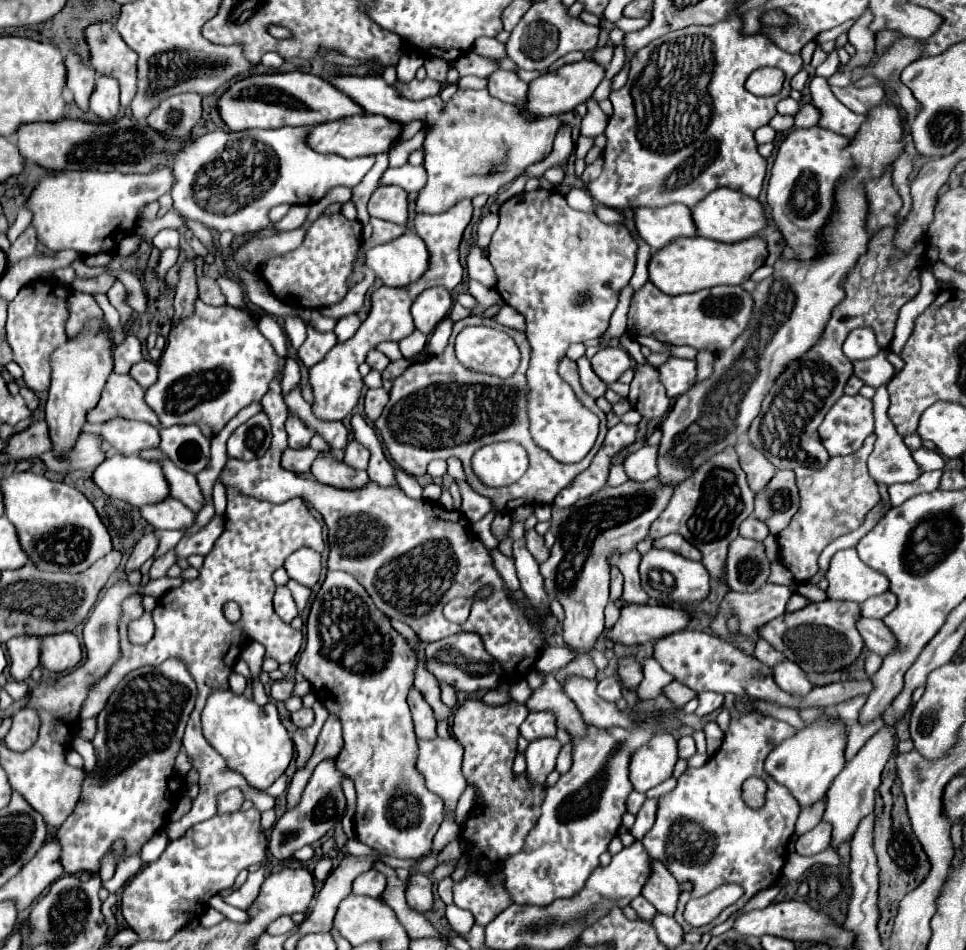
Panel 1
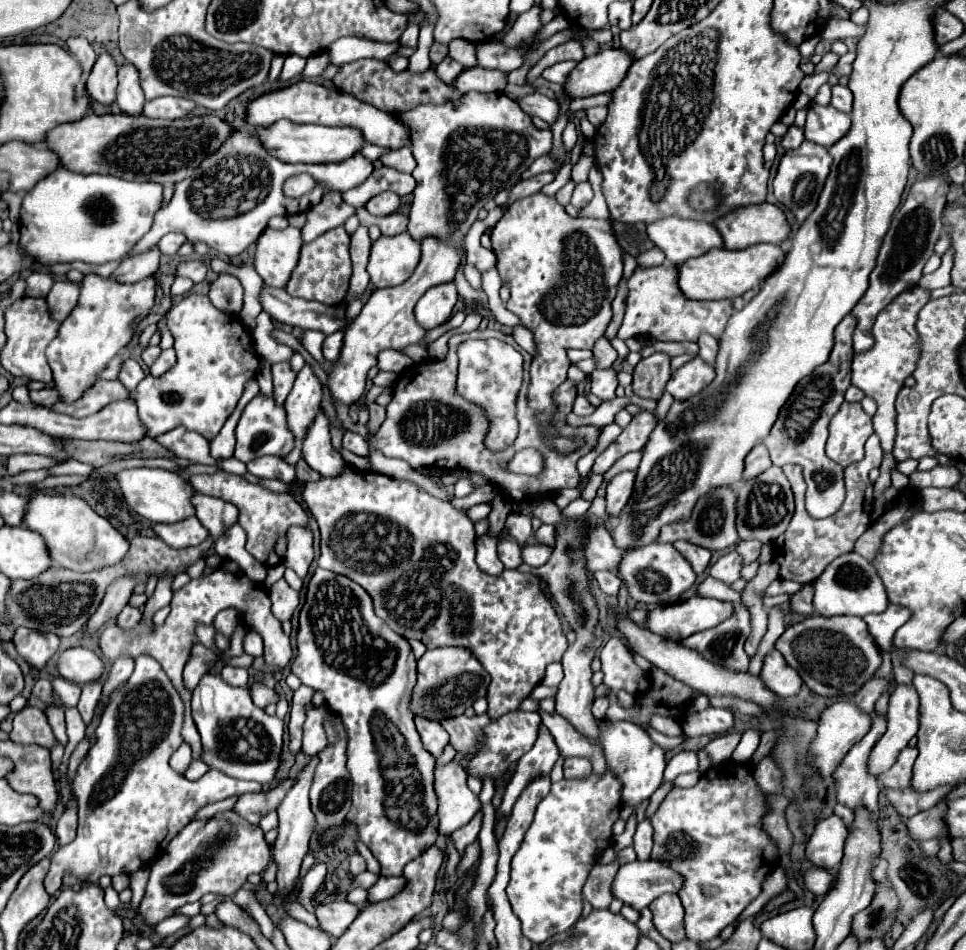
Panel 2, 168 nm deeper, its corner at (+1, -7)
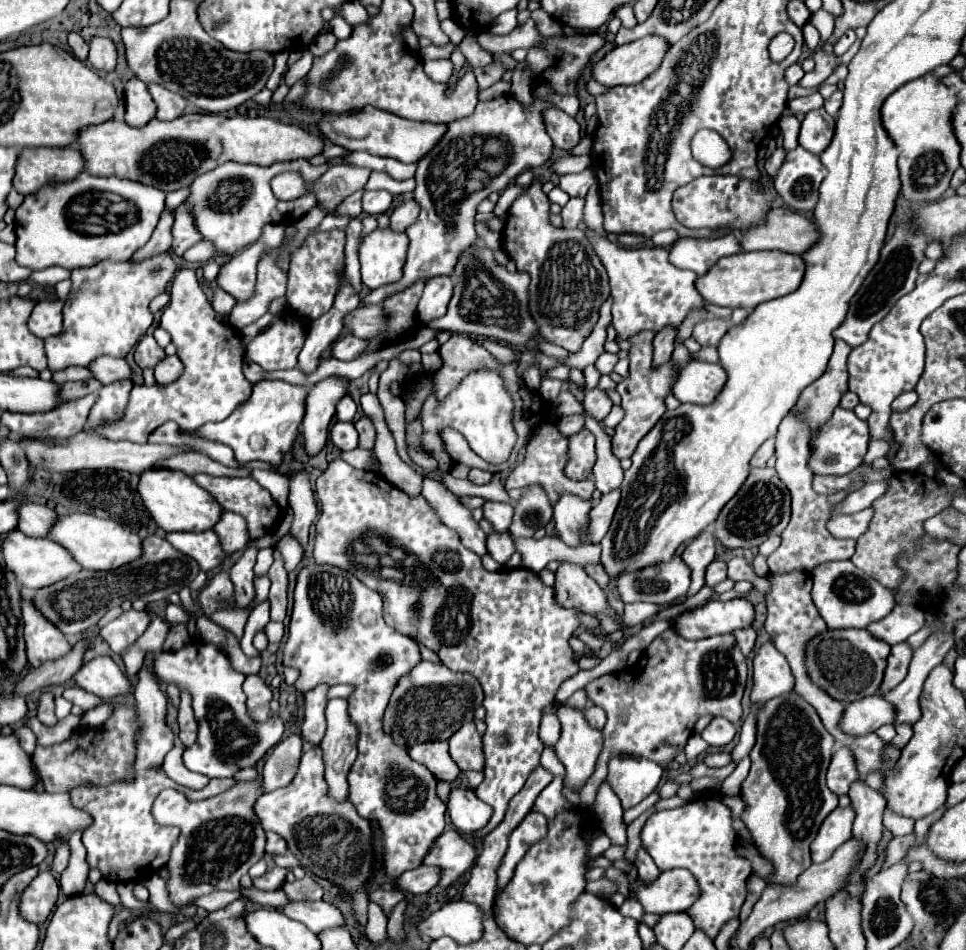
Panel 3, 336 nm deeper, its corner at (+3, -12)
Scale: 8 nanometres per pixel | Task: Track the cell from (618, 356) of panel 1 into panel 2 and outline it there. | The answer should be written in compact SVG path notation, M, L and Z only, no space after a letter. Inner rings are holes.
M608 367L608 369L596 369L592 375L590 375L590 385L592 385L592 393L596 397L600 397L602 401L608 401L608 399L614 399L614 391L618 387L618 373L614 367Z

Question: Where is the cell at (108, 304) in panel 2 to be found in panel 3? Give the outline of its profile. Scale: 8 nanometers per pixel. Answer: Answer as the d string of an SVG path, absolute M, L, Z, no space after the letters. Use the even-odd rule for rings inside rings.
M162 252L160 256L152 256L142 262L102 260L92 268L74 268L70 272L72 288L62 310L64 330L62 334L44 340L48 368L52 372L68 366L86 368L102 354L124 358L150 328L152 312L148 310L148 304L166 290L174 272L176 262L170 252Z

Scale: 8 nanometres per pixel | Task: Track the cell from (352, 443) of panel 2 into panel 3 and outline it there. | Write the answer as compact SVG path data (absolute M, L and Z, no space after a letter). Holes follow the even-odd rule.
M336 422L330 428L330 440L340 450L354 450L358 446L358 432L352 422Z

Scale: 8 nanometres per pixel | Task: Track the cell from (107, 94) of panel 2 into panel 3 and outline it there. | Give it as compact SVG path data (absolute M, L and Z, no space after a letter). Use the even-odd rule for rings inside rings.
M92 36L88 44L90 44L88 62L100 74L114 72L114 66L116 66L116 46L114 46L114 42L110 38L104 38L104 36Z

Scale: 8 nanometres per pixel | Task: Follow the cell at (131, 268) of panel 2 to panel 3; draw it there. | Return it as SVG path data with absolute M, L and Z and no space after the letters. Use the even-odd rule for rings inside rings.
M164 208L162 218L160 218L152 238L132 256L132 260L144 260L144 258L150 258L150 256L160 254L164 250L170 250L170 244L172 244L172 220L174 220L174 210Z

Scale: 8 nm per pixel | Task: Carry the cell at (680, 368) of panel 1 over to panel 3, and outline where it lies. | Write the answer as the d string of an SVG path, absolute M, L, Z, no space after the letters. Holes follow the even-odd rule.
M704 360L688 362L680 374L676 384L672 386L672 394L680 402L708 406L724 388L728 374L720 364L710 364Z

